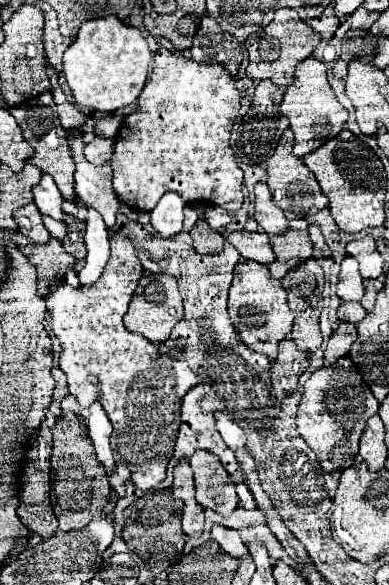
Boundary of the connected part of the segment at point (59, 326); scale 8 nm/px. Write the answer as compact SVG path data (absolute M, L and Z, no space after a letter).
M114 233L110 237L110 259L104 267L102 277L94 285L80 285L70 287L62 285L56 291L52 291L46 299L48 311L50 311L50 327L54 335L60 341L60 359L58 367L66 373L70 393L81 409L88 408L93 401L100 401L104 407L108 419L114 425L112 433L112 449L116 463L122 463L132 473L132 483L142 489L154 489L166 479L166 465L174 453L176 437L178 437L178 425L180 425L180 403L184 393L188 393L194 385L198 385L198 377L192 373L192 369L186 365L186 361L172 359L166 353L160 353L160 347L150 343L146 337L130 333L122 317L128 309L128 303L136 291L136 285L142 277L142 265L136 257L132 241L124 233Z

